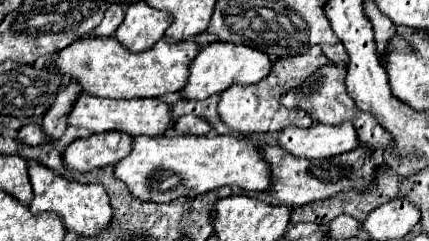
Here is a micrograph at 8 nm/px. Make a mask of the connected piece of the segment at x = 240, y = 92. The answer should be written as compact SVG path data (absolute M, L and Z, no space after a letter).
M312 47L308 53L298 55L298 57L278 59L274 63L272 73L266 79L262 79L260 83L256 83L256 85L232 85L222 93L222 99L218 105L218 113L220 113L222 121L230 129L244 133L244 135L246 133L268 133L268 131L278 133L290 125L310 127L314 123L314 119L300 109L286 109L280 103L280 97L284 97L290 89L302 85L310 75L314 75L316 69L320 69L326 63L328 63L328 59L322 53L322 49L318 49L318 47Z

